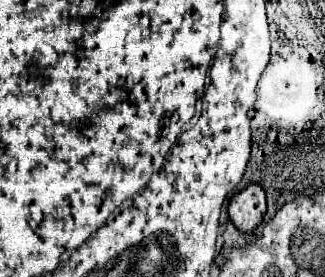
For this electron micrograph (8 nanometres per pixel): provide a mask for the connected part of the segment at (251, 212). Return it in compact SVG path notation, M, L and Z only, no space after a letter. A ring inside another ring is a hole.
M248 185L236 193L228 205L232 225L242 233L254 233L266 215L266 197L260 185Z

